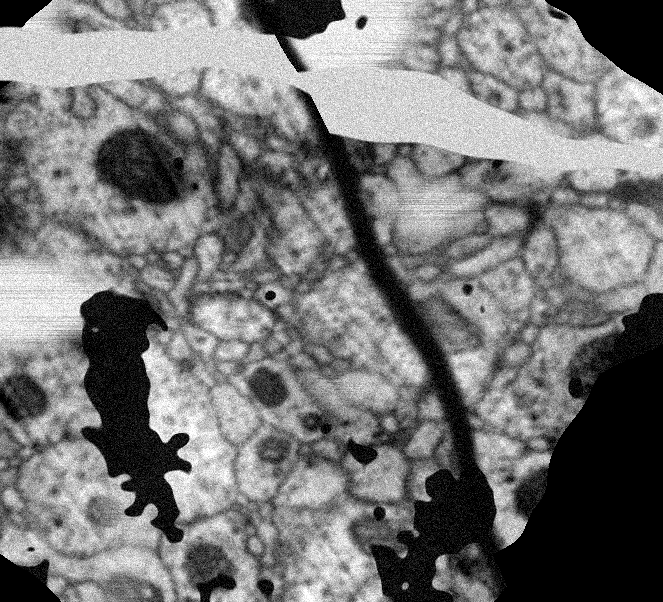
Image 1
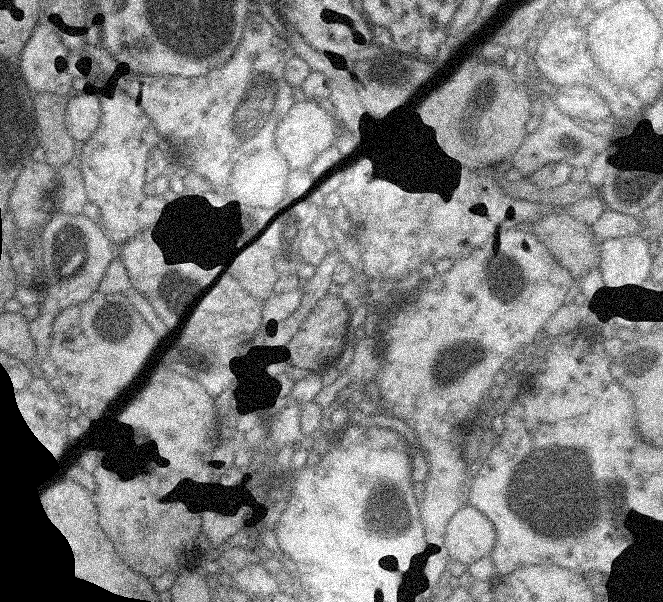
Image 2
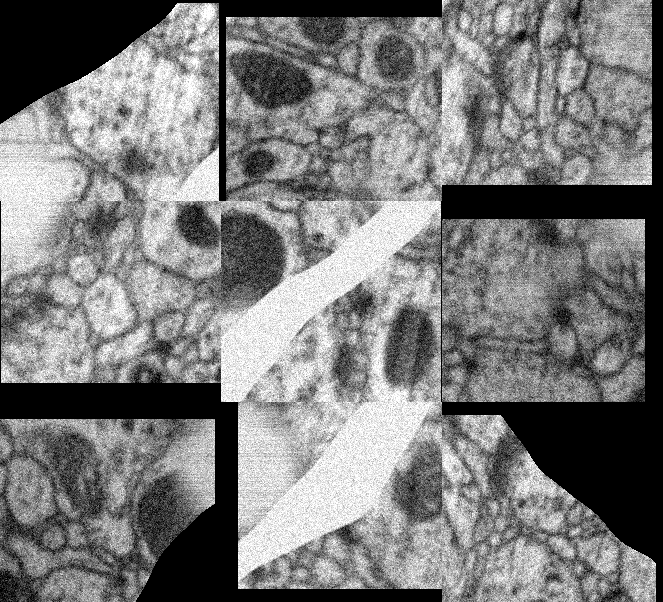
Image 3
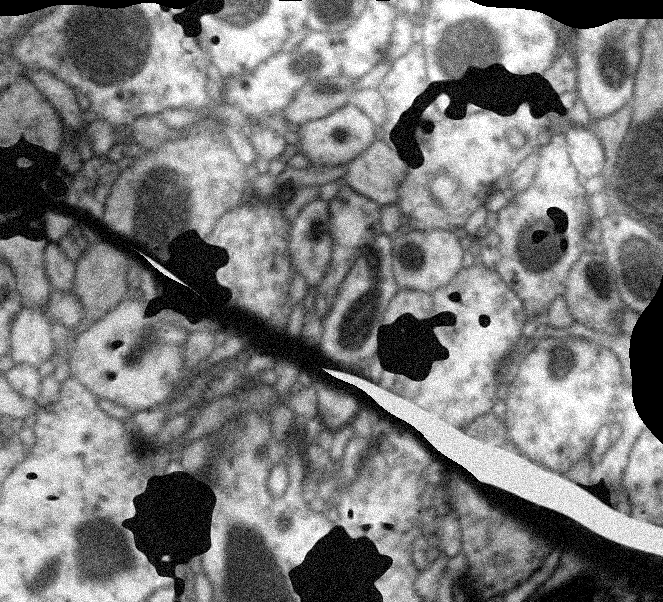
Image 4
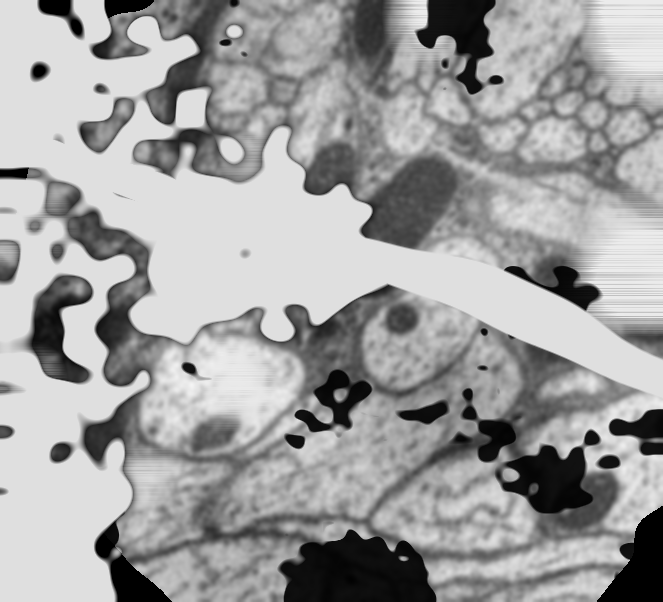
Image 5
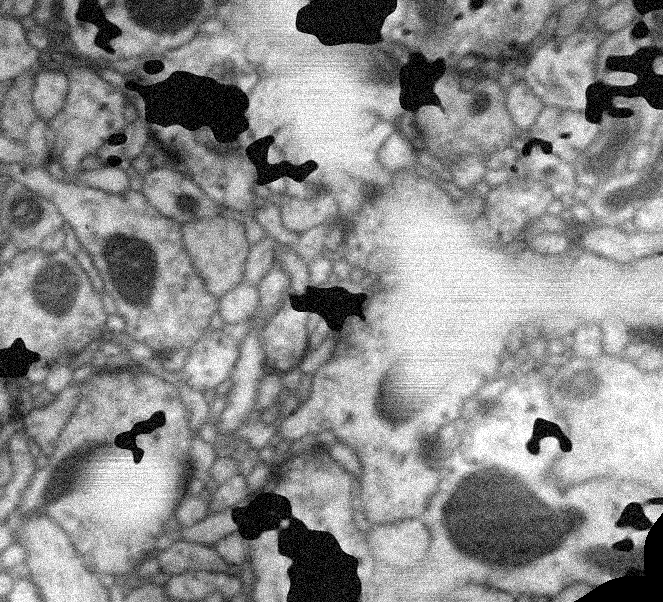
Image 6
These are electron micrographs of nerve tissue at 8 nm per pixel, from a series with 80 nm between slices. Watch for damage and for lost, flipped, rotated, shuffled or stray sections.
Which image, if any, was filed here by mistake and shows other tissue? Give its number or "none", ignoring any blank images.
5

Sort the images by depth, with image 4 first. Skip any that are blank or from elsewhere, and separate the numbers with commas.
4, 1, 2, 3, 6

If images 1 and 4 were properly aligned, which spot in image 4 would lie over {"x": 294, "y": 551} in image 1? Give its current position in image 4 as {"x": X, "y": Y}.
{"x": 477, "y": 184}

